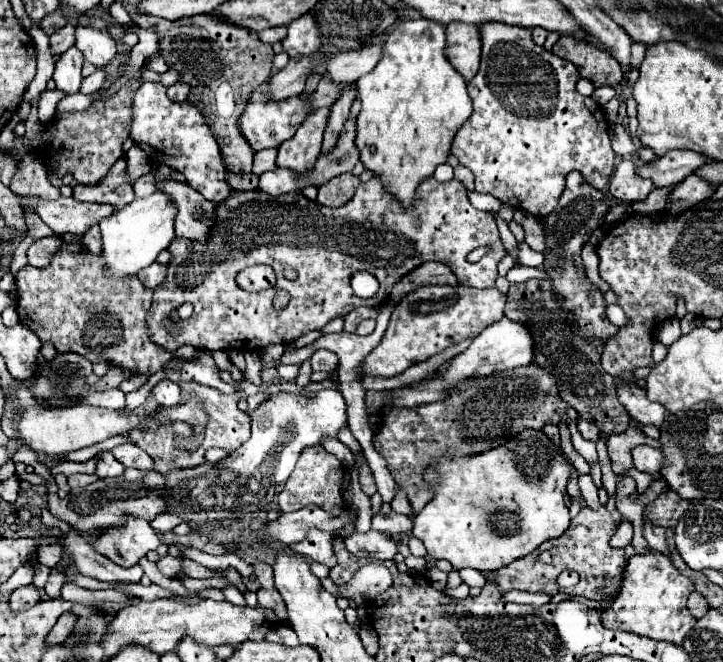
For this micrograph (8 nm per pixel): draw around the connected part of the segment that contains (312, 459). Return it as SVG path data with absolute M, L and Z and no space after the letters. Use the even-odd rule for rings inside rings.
M321 445L313 449L303 449L299 455L299 465L295 465L291 477L285 483L285 489L279 493L279 509L281 511L297 511L309 503L321 507L323 511L329 511L331 515L341 515L343 511L349 511L355 515L355 511L347 509L343 499L343 465L341 461L327 453Z

